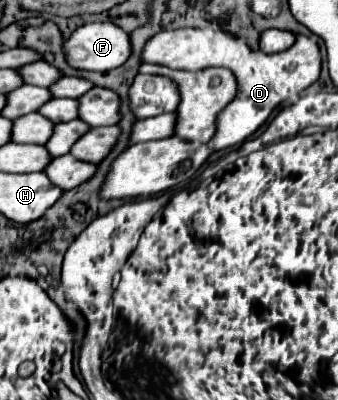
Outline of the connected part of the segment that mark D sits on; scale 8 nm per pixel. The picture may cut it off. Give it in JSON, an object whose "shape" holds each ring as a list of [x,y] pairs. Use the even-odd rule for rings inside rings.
{"shape":[[[216,21],[206,28],[181,28],[155,34],[145,44],[143,62],[163,64],[175,70],[203,70],[218,66],[233,70],[239,100],[227,105],[217,117],[217,130],[213,142],[209,142],[215,150],[225,150],[249,140],[281,102],[309,88],[317,82],[321,72],[321,52],[313,38],[297,36],[297,42],[289,50],[277,54],[253,52],[245,39],[225,32]]]}

